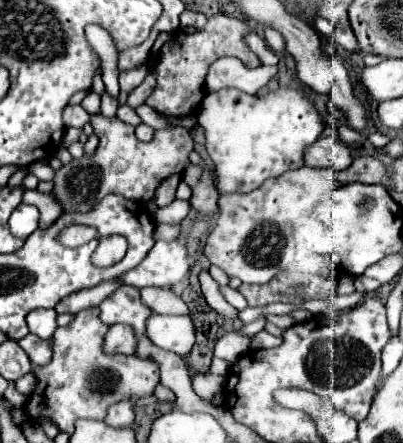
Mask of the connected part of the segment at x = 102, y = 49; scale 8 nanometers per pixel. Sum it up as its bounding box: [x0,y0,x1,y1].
[86,24,120,100]

